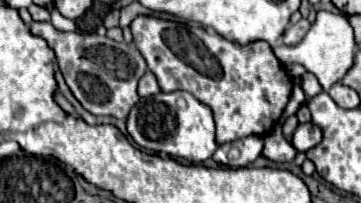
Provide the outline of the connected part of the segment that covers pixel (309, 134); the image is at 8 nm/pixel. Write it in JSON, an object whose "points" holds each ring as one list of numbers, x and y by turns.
{"points":[[301,123,301,125,297,125,291,141,293,141,295,149,305,153,305,151,309,151,311,147,315,147,319,143,321,135,323,133,319,131,319,127,315,127,315,123]]}

